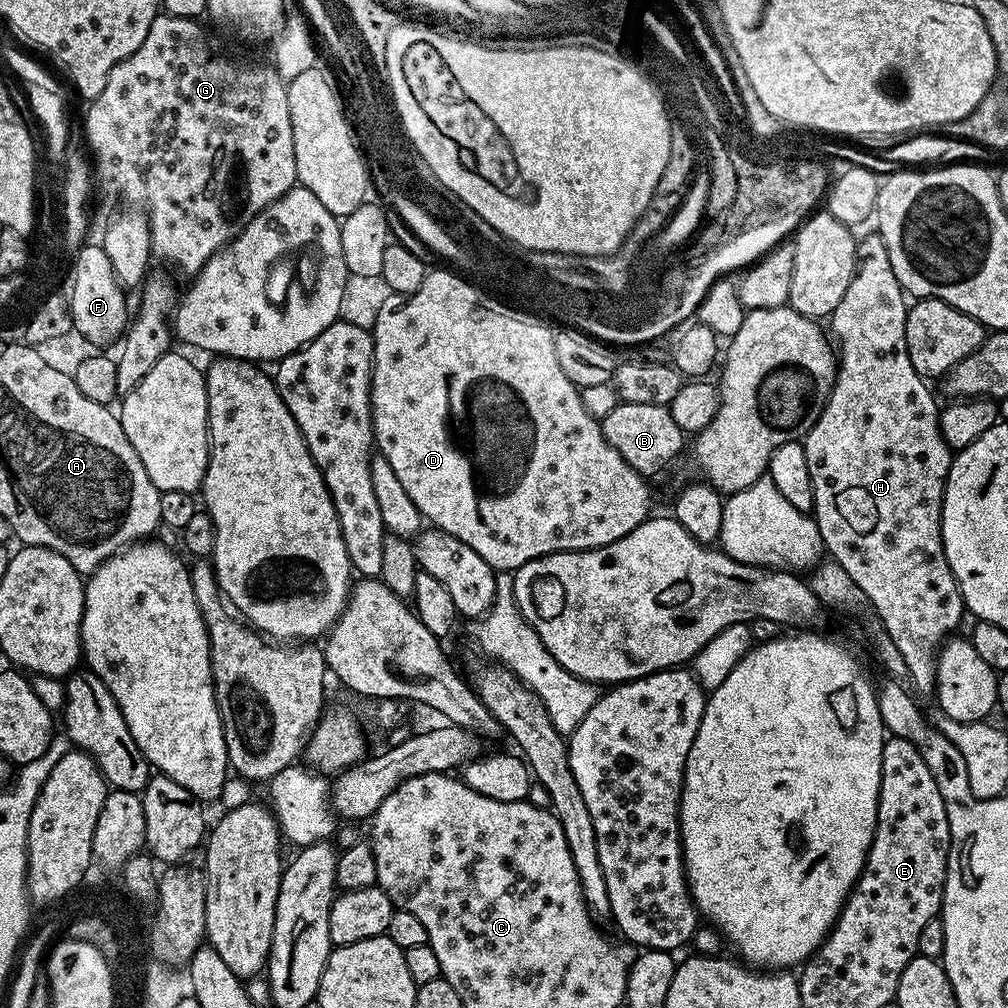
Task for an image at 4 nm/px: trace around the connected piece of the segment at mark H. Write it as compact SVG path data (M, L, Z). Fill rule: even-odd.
M879 231L870 234L869 237L856 241L856 273L850 278L850 287L847 288L842 302L831 314L830 336L838 349L838 363L836 365L836 377L832 383L832 389L828 394L828 401L824 403L822 414L818 422L814 422L812 429L803 438L806 456L806 465L809 466L810 482L813 484L813 509L814 519L820 531L820 543L823 551L831 559L835 560L854 583L866 594L871 611L882 622L886 634L890 634L894 646L898 646L903 661L906 662L908 671L907 683L911 691L917 697L931 697L936 690L936 658L940 655L941 647L945 640L953 635L952 632L960 624L960 619L966 616L964 599L960 593L958 582L950 570L950 562L946 558L944 539L942 538L942 506L944 505L944 487L948 471L952 465L953 449L948 447L944 436L940 432L940 408L928 389L929 381L914 370L914 362L910 362L910 354L906 350L906 318L908 317L909 305L904 304L906 293L900 287L898 278L894 274L894 266L890 266L890 250L886 250L886 242L880 237Z

